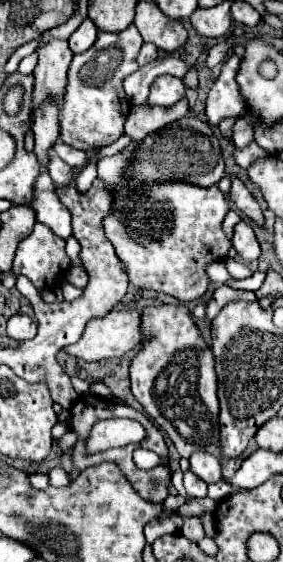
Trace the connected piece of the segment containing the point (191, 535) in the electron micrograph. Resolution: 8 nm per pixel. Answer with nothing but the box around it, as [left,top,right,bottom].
[180,516,204,542]

